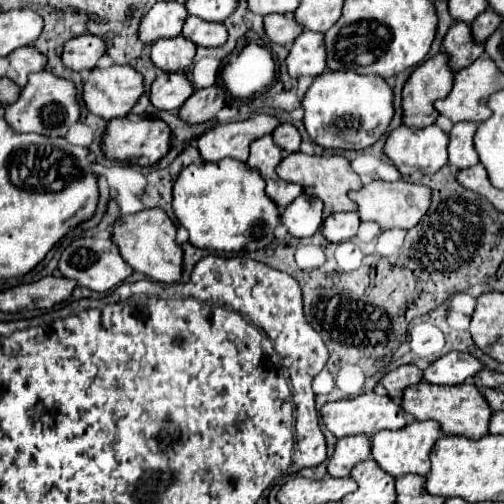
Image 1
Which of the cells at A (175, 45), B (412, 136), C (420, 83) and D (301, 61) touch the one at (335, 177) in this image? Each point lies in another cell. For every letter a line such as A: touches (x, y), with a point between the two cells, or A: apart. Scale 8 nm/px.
A: apart
B: apart
C: apart
D: apart

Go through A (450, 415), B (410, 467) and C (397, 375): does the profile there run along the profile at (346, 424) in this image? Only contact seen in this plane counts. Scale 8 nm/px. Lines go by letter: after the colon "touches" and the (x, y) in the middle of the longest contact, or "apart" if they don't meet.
A: touches (402, 409)
B: touches (389, 429)
C: touches (391, 398)

